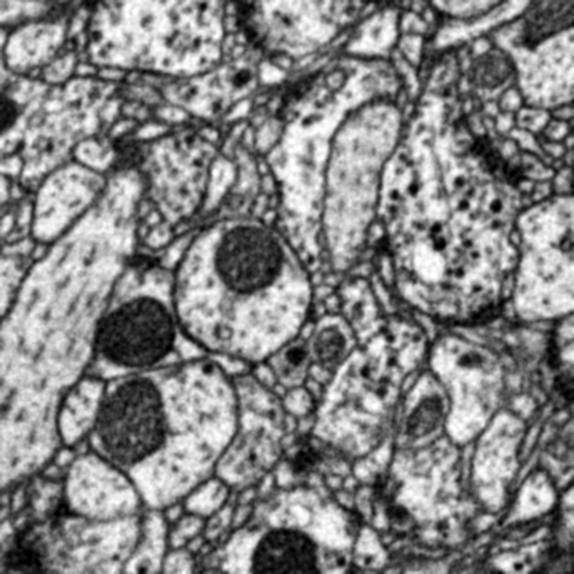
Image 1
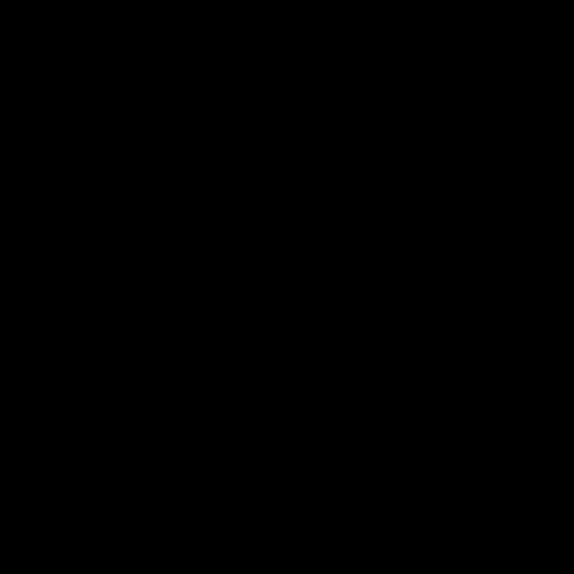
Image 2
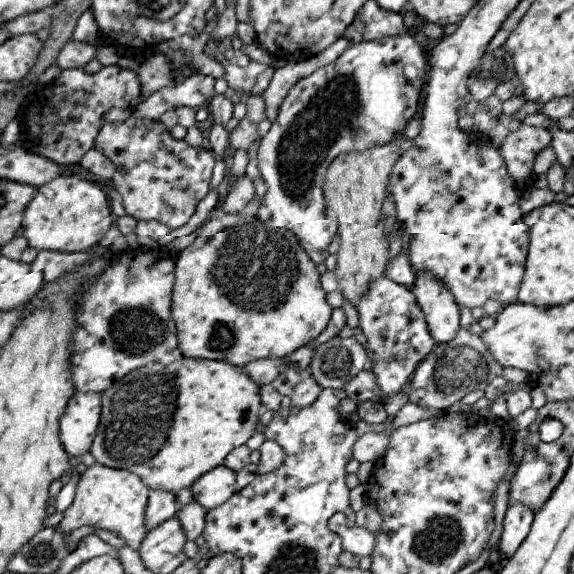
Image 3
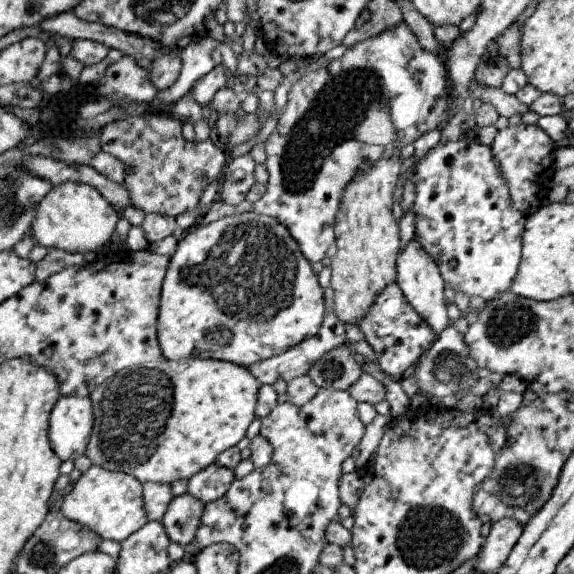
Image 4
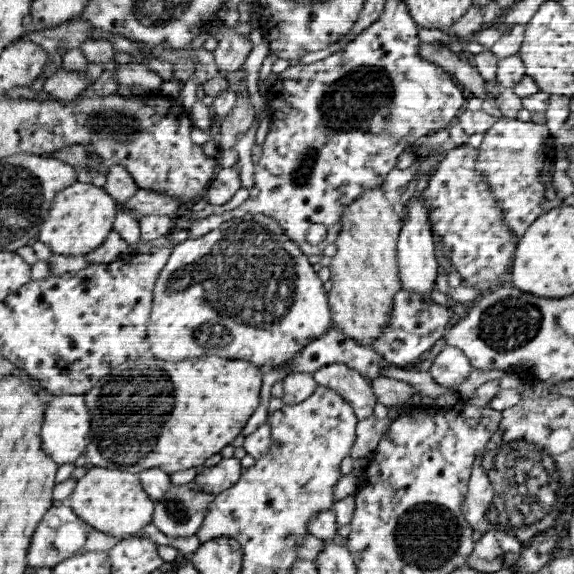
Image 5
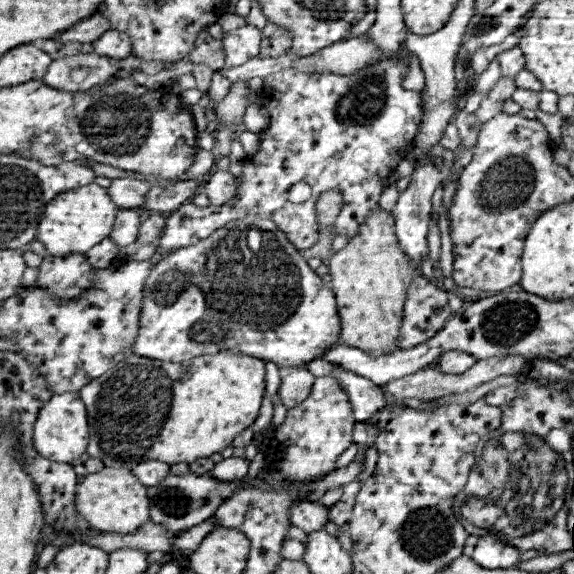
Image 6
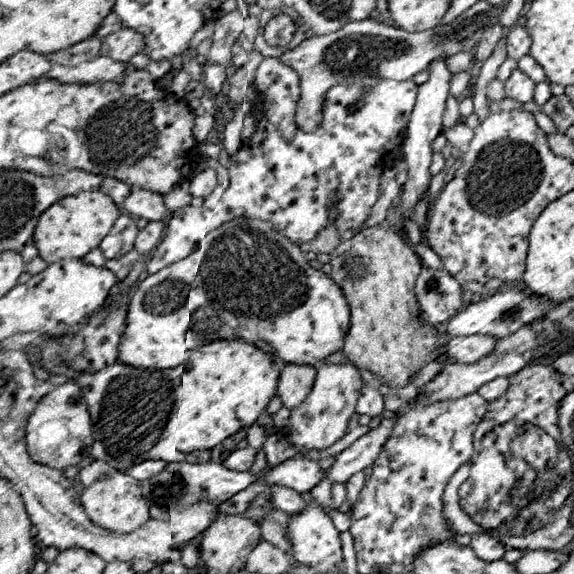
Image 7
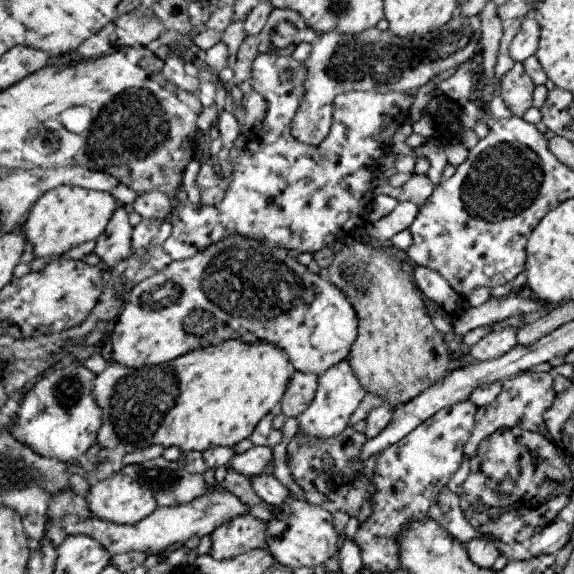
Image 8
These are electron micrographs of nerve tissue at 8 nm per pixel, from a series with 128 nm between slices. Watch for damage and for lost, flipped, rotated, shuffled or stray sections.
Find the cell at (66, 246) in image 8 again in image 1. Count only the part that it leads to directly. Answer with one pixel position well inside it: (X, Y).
(67, 193)

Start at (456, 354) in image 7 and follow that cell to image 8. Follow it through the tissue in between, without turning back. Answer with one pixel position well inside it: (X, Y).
(497, 343)

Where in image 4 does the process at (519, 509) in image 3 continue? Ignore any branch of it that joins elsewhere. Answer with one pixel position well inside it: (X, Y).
(505, 534)

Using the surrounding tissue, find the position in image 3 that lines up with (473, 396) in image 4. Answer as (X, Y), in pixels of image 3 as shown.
(479, 395)

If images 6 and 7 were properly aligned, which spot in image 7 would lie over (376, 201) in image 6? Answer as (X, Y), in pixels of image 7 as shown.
(376, 195)

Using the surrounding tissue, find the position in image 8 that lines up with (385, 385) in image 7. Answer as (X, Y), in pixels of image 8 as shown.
(385, 391)

